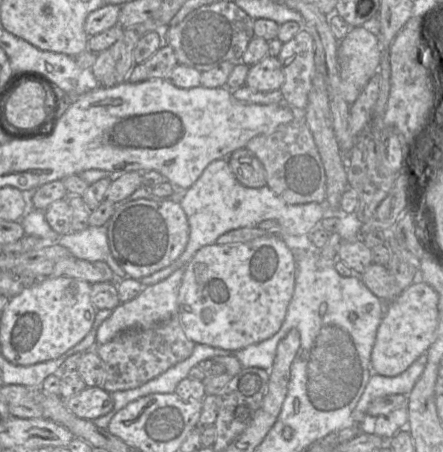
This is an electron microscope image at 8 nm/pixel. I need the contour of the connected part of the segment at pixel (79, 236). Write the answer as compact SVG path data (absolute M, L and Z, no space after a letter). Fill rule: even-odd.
M106 225L101 227L89 226L79 232L70 232L60 236L58 244L67 248L78 259L91 263L96 261L106 262L119 279L127 277L125 271L111 254Z

